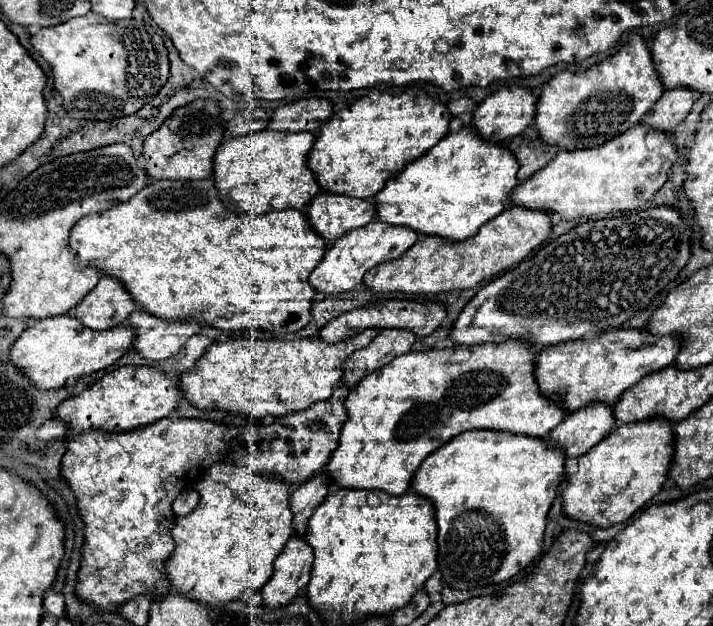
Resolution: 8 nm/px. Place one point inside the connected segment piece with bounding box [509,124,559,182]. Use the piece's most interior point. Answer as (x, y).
(532, 153)

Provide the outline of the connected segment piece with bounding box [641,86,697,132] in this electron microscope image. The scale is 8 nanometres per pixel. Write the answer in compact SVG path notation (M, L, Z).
M685 86L665 90L663 96L655 102L655 106L647 112L647 116L641 122L663 132L673 132L675 126L683 122L685 116L691 112L695 98L697 98L697 92Z

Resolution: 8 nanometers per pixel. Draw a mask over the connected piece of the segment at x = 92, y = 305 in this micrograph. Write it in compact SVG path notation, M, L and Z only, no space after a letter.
M103 276L99 284L75 308L75 316L93 330L105 330L127 322L129 314L137 308L133 296L125 292L121 280Z

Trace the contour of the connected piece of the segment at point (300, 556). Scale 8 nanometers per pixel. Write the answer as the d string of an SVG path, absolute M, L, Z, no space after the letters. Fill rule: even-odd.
M293 534L273 564L271 580L263 586L263 604L269 608L285 606L305 590L311 578L313 558L313 548L307 540Z

